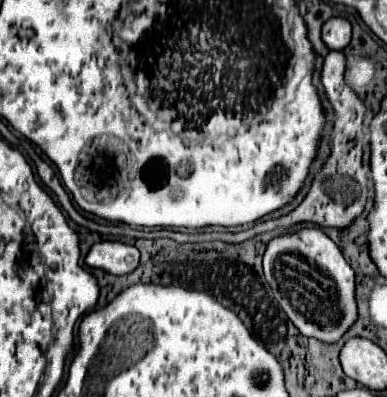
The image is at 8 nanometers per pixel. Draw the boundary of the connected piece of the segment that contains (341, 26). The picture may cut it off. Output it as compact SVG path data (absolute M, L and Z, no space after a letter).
M332 17L322 27L322 39L330 49L344 49L350 43L352 25L348 19Z

